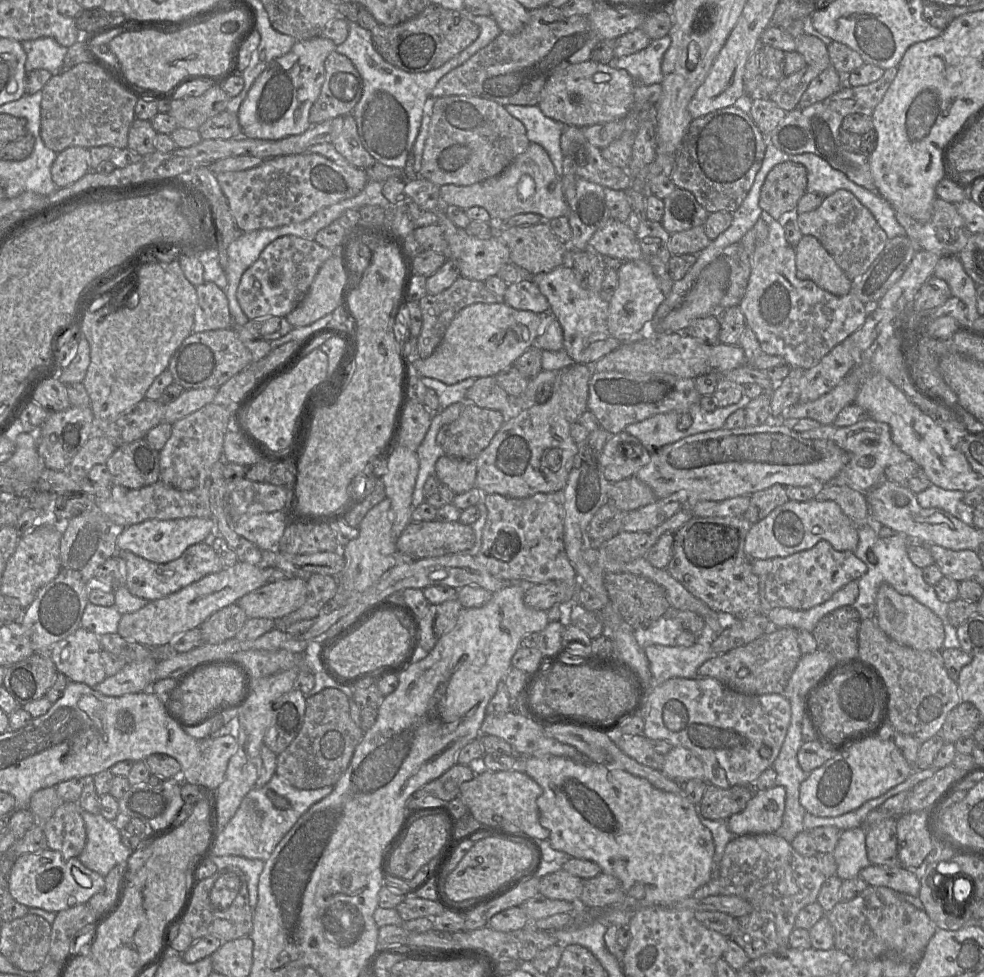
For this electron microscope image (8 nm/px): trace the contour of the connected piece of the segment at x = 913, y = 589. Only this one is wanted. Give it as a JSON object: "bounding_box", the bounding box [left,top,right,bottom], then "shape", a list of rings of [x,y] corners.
{"bounding_box":[852,519,961,649],"shape":[[[870,519],[869,524],[858,528],[859,543],[854,554],[866,564],[867,572],[858,580],[859,593],[852,606],[859,612],[862,620],[874,618],[878,589],[884,583],[889,584],[899,594],[913,597],[940,618],[945,631],[944,649],[959,649],[961,646],[956,633],[957,628],[948,620],[949,603],[939,600],[934,587],[924,581],[922,569],[915,566],[908,556],[907,550],[912,540],[903,534],[894,534],[889,538],[880,538],[878,529],[881,526],[879,523],[874,524],[872,519]]]}

